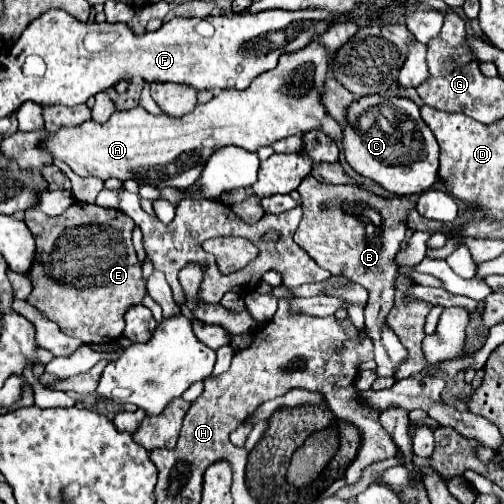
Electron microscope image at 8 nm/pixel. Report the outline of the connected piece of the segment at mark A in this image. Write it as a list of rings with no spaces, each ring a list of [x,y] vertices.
[[[312,40],[306,48],[290,54],[282,54],[276,68],[262,72],[252,80],[250,88],[246,90],[222,90],[206,104],[196,104],[196,108],[184,118],[158,114],[152,116],[144,108],[136,106],[130,110],[118,110],[110,116],[108,122],[98,124],[94,120],[88,120],[76,128],[60,128],[54,134],[46,134],[44,140],[40,140],[38,148],[52,154],[52,158],[58,158],[66,162],[74,174],[78,176],[96,176],[100,180],[108,178],[120,178],[128,180],[134,178],[140,184],[150,184],[154,188],[188,188],[200,178],[200,172],[212,156],[212,152],[224,148],[224,146],[240,146],[244,150],[256,152],[260,146],[270,146],[276,140],[304,134],[308,130],[320,130],[322,120],[326,116],[326,108],[320,100],[320,84],[324,84],[328,72],[328,54],[324,46],[320,46],[316,40]]]

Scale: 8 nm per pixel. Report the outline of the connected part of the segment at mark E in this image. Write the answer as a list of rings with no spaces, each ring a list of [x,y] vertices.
[[[76,202],[56,218],[28,208],[24,222],[36,240],[36,258],[42,264],[26,274],[32,282],[28,302],[56,322],[64,334],[86,344],[118,340],[124,330],[124,312],[134,302],[140,304],[146,292],[142,266],[132,246],[132,218],[114,208]]]

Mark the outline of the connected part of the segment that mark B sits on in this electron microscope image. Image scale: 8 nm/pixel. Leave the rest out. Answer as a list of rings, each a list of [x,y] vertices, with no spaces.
[[[306,176],[298,186],[302,220],[294,232],[294,242],[304,248],[322,268],[334,276],[346,276],[356,284],[362,284],[370,292],[370,306],[366,314],[366,336],[374,344],[376,376],[392,376],[394,364],[404,360],[406,352],[400,340],[384,326],[386,312],[394,302],[394,282],[398,268],[394,266],[394,254],[406,236],[404,218],[414,202],[404,198],[380,198],[366,188],[354,188],[344,184],[322,184],[314,176]]]

